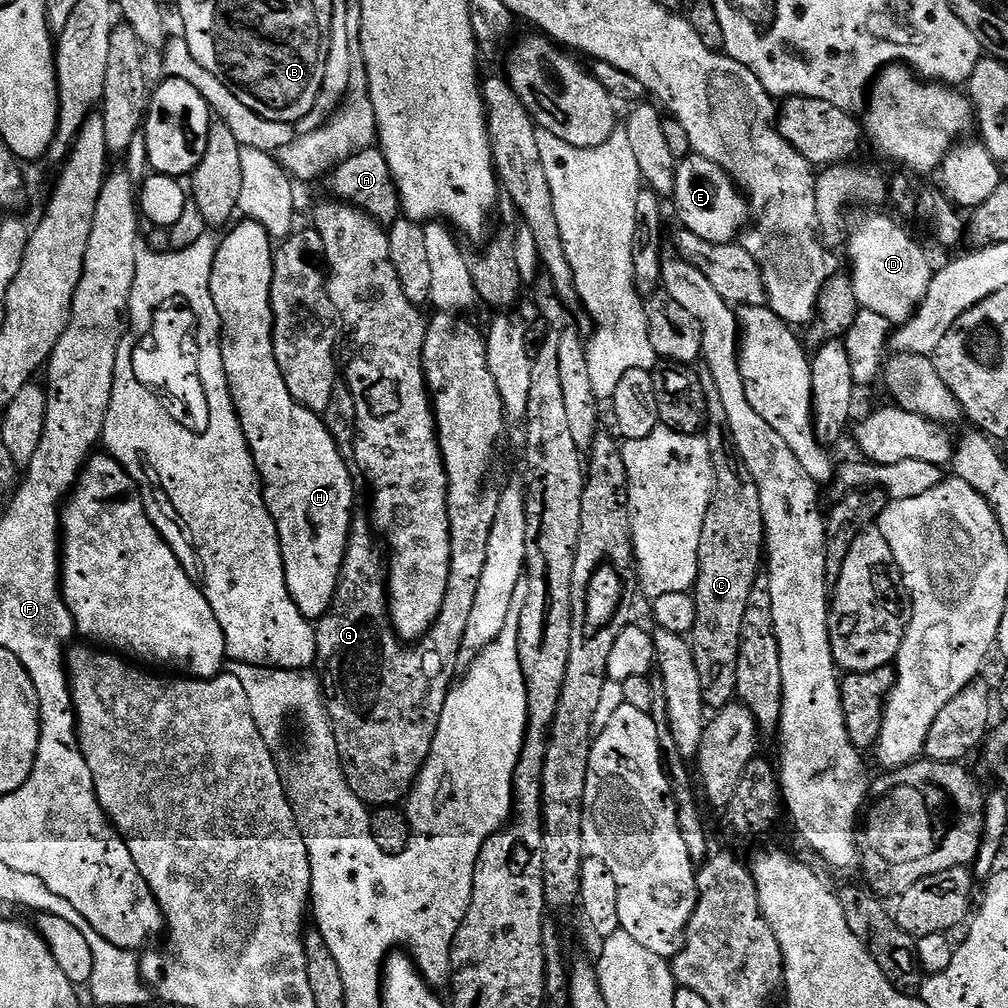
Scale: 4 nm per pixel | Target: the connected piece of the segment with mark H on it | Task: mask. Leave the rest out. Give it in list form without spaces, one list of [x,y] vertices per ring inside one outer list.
[[[247,218],[239,222],[241,224],[237,223],[225,240],[219,241],[210,274],[210,290],[214,306],[220,315],[222,366],[226,370],[228,389],[240,425],[256,463],[256,473],[260,475],[264,501],[276,523],[290,598],[294,598],[298,610],[302,610],[307,620],[316,622],[326,614],[340,581],[342,562],[348,549],[348,537],[354,519],[352,503],[356,500],[356,492],[352,489],[349,461],[339,452],[323,419],[292,397],[290,390],[286,390],[282,370],[278,370],[278,358],[274,354],[272,337],[274,241],[258,222]]]

